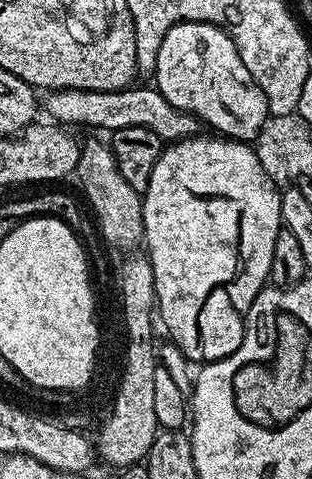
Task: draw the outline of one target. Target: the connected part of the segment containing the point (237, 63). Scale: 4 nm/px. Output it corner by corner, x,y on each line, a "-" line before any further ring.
181,22
168,28
156,56
152,77
153,85
164,96
164,100
172,104
172,108
195,114
199,123
208,122
216,129
213,131
236,142
254,144
264,128
266,118
271,115
268,100
264,92
260,92
260,84
252,80
252,72
244,68
244,60
240,60
240,52
236,52
236,44
230,38
230,33
211,22

